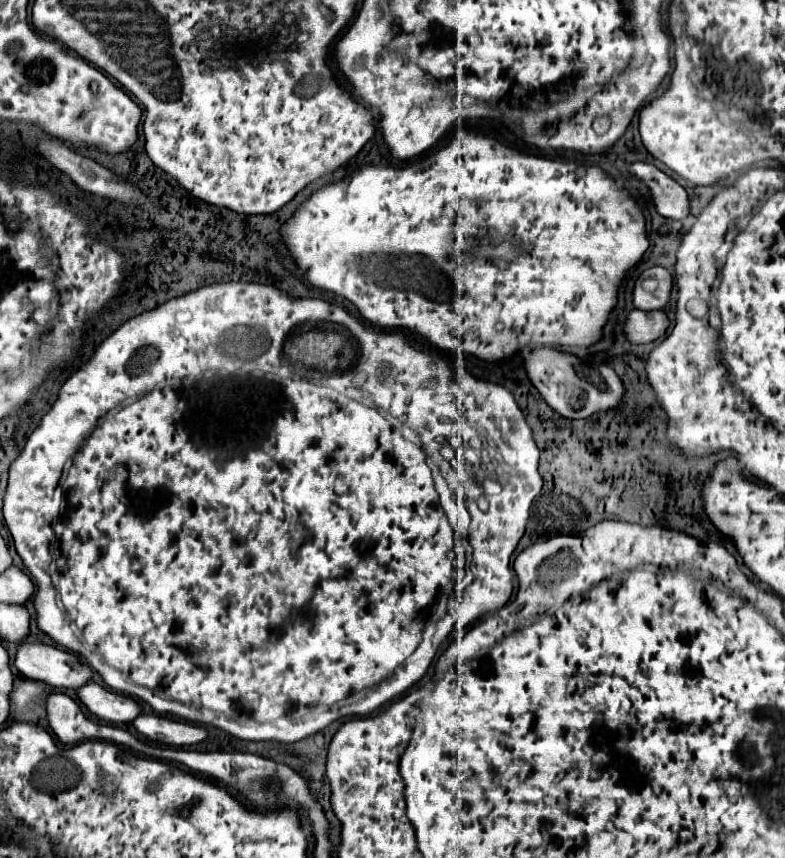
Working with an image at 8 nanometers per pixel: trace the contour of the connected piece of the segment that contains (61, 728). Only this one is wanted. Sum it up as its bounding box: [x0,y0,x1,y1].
[45,693,103,747]

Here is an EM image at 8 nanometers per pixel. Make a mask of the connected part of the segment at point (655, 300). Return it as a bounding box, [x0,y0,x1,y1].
[633,267,673,311]

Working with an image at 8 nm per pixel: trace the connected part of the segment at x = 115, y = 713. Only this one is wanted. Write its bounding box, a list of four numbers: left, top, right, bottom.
[77,681,141,723]

